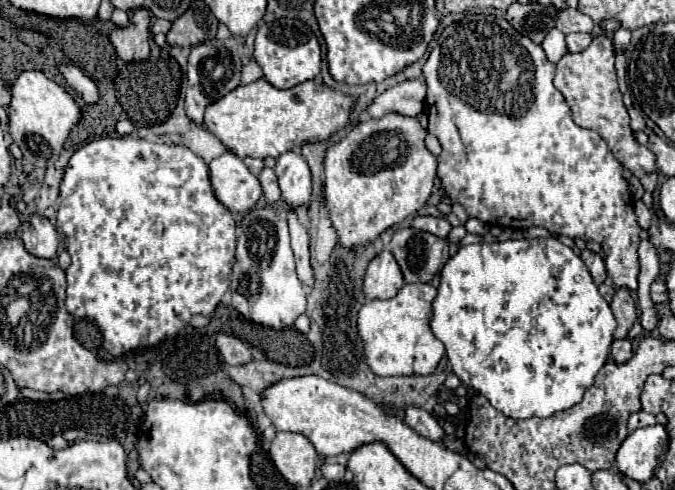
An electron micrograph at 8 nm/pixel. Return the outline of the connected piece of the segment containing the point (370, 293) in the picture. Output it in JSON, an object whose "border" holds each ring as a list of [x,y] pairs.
{"border":[[[389,249],[375,255],[363,277],[363,293],[367,299],[391,299],[405,285],[401,269]]]}

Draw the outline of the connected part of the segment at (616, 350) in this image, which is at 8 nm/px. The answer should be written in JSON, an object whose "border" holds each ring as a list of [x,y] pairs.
{"border":[[[615,339],[613,345],[611,345],[611,359],[615,363],[625,363],[629,361],[633,355],[631,351],[631,341],[629,339]]]}

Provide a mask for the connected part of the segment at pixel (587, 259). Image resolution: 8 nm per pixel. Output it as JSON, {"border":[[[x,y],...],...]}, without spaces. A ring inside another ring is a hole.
{"border":[[[585,249],[585,251],[581,253],[581,259],[583,259],[583,263],[587,265],[589,273],[593,275],[593,281],[595,281],[597,285],[601,285],[601,283],[605,281],[605,277],[607,277],[607,271],[605,271],[605,263],[603,263],[603,259],[601,259],[597,253],[589,251],[589,249]]]}

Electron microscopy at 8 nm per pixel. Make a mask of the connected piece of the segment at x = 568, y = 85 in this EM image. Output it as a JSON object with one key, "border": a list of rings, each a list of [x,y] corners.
{"border":[[[601,33],[593,37],[591,45],[585,51],[563,55],[555,67],[555,87],[563,93],[565,101],[569,103],[573,121],[579,127],[597,131],[609,145],[615,159],[643,183],[645,191],[653,191],[657,185],[655,153],[647,147],[641,147],[633,135],[633,129],[629,127],[629,113],[623,105],[623,95],[619,91],[615,73],[615,47],[611,35]]]}

